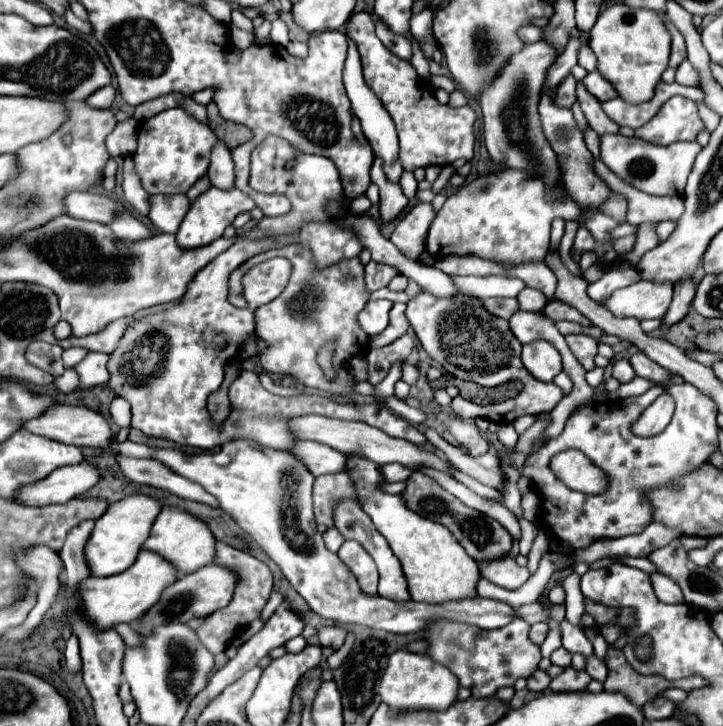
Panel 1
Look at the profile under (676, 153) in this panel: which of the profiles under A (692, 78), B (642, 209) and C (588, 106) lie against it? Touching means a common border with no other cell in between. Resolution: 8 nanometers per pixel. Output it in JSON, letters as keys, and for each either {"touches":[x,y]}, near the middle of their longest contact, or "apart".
{"A":"apart","B":{"touches":[633,186]},"C":{"touches":[609,133]}}

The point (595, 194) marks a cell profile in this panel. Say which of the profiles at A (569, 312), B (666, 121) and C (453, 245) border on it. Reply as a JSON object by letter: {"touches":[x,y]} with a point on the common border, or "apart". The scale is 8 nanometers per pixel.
{"A":"apart","B":"apart","C":{"touches":[578,203]}}

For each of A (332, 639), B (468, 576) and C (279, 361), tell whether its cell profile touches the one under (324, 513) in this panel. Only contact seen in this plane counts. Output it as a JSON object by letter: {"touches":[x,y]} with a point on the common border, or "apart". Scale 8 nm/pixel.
{"A":"apart","B":{"touches":[352,484]},"C":"apart"}

